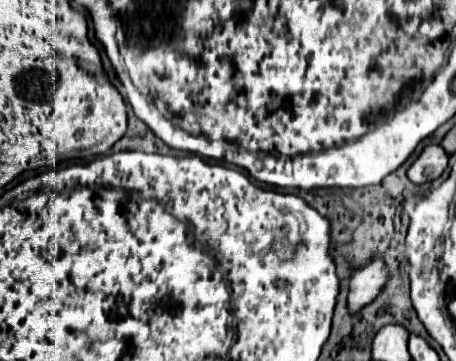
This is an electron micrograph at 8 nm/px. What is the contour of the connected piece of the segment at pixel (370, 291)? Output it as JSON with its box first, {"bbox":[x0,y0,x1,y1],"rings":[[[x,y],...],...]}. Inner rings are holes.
{"bbox":[348,259,386,311],"rings":[[[374,259],[370,265],[356,271],[350,279],[350,293],[348,293],[348,307],[350,311],[358,311],[368,305],[384,287],[386,271],[382,269],[384,263]]]}

